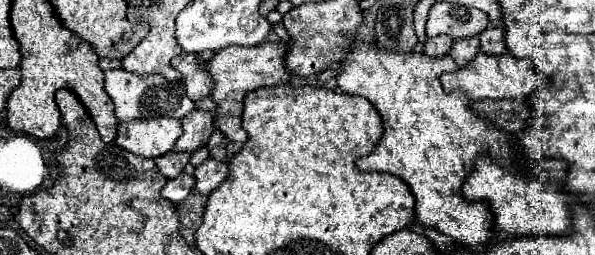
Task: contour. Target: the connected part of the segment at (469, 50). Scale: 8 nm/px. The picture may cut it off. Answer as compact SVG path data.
M473 36L473 38L465 38L465 40L459 40L453 44L451 48L451 58L459 64L459 68L465 68L467 62L475 60L475 56L481 52L481 46L479 46L479 38Z

